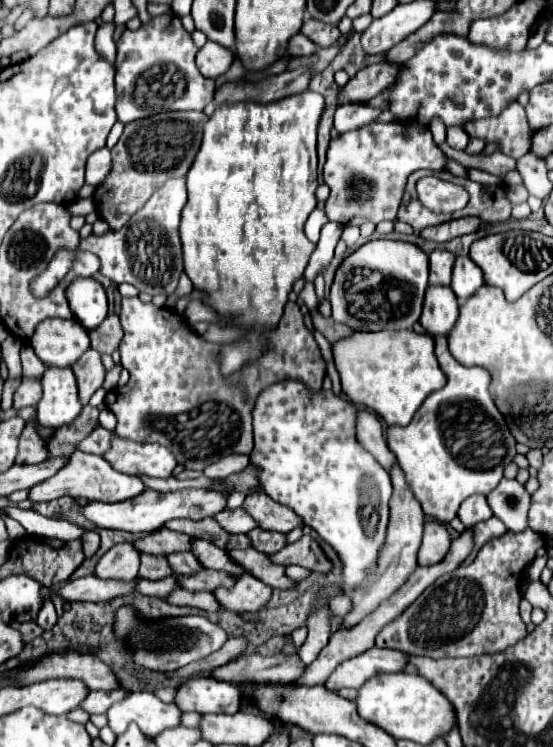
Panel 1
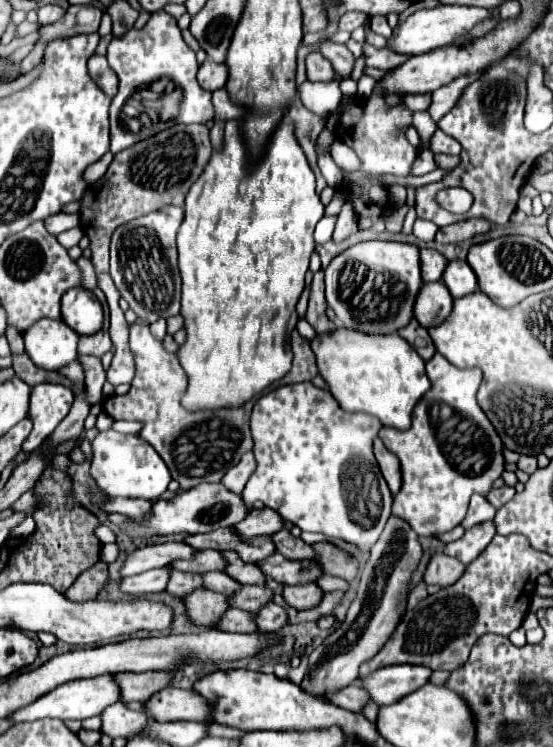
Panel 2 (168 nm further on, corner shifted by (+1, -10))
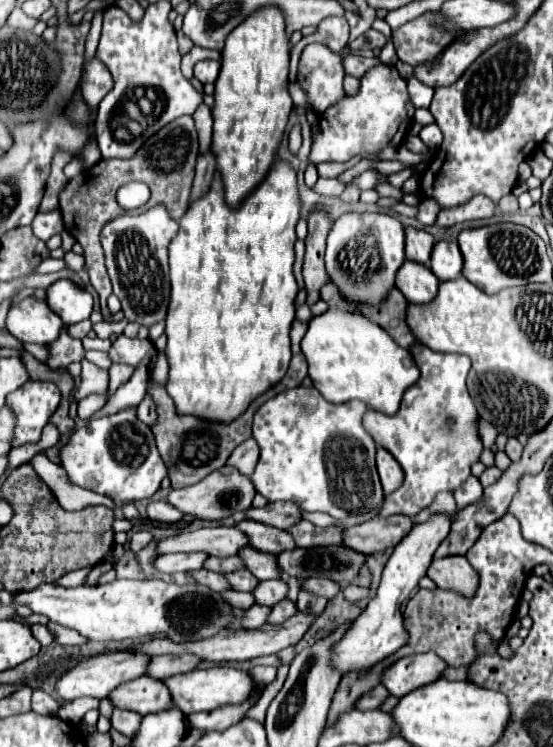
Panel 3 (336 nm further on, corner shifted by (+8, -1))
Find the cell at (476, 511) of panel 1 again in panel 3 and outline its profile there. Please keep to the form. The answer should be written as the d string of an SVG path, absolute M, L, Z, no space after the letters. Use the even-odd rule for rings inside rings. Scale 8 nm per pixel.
M474 475L468 477L468 481L464 483L464 487L460 487L460 491L454 491L454 499L458 503L458 509L464 509L464 507L480 501L480 495L482 495L482 485Z

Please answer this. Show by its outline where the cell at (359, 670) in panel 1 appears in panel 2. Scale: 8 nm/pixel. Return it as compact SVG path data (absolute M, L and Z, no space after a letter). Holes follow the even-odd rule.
M397 664L379 668L377 672L369 674L361 680L361 686L369 690L373 702L379 706L395 704L401 696L407 696L421 686L425 686L431 678L431 670L425 666L411 666L411 664Z

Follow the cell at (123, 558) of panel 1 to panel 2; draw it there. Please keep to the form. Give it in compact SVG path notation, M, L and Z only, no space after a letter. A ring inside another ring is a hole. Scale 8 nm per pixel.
M163 542L163 544L145 546L127 556L121 574L133 576L137 572L145 572L151 568L169 566L175 560L187 560L187 558L191 560L191 556L195 556L195 552L199 552L199 550L191 548L185 542Z

